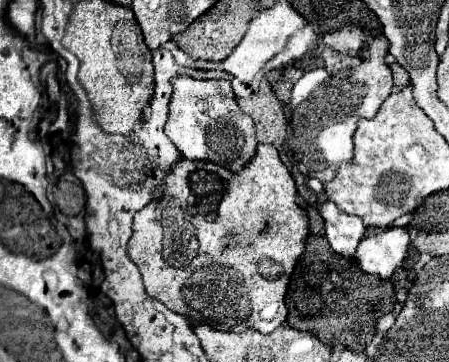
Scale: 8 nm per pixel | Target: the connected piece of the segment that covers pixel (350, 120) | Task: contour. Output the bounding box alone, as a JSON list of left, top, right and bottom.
[289,25,393,183]

